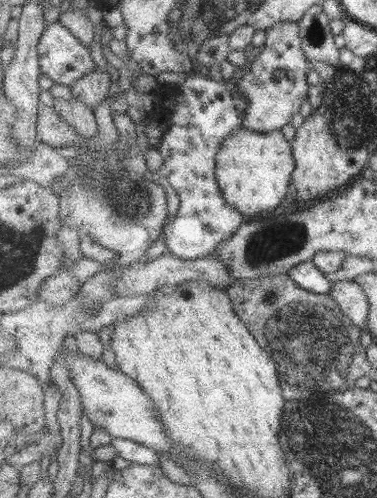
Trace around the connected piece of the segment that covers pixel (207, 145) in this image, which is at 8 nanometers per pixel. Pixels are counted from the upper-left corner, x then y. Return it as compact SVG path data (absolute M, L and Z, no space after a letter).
M198 73L186 75L186 81L175 90L176 103L174 109L169 112L171 118L168 131L157 145L159 154L164 160L157 172L170 183L180 201L178 211L174 217L169 218L168 226L164 227L166 251L183 260L197 260L214 256L218 246L229 240L247 220L247 217L239 212L239 209L227 202L216 175L218 155L223 144L243 126L243 94L239 93L235 79L213 80L213 78L209 78L209 75L203 76Z

